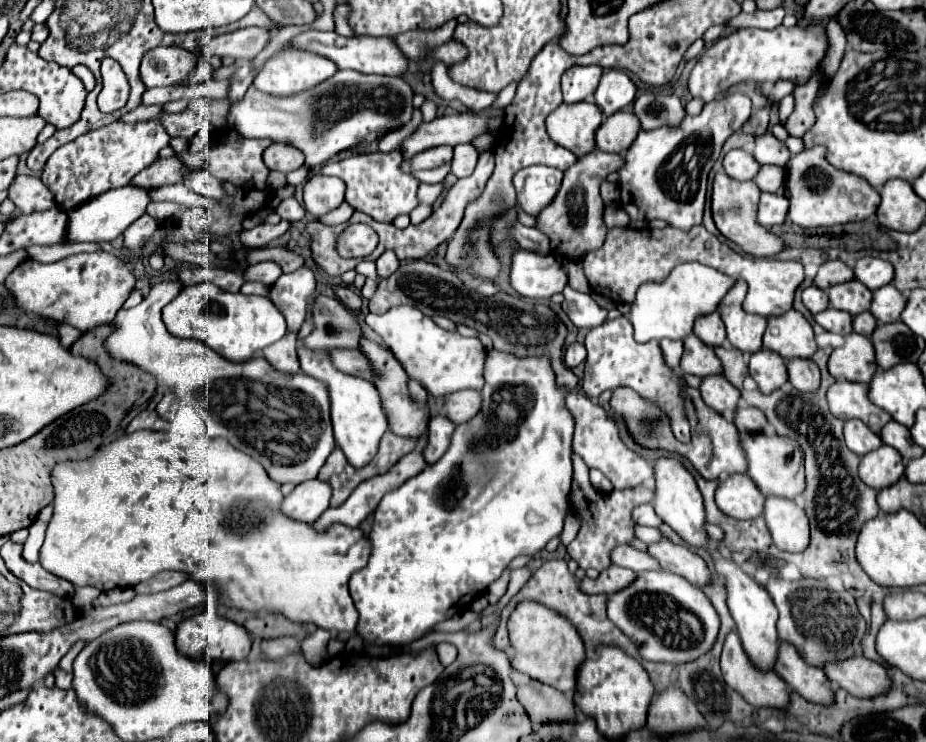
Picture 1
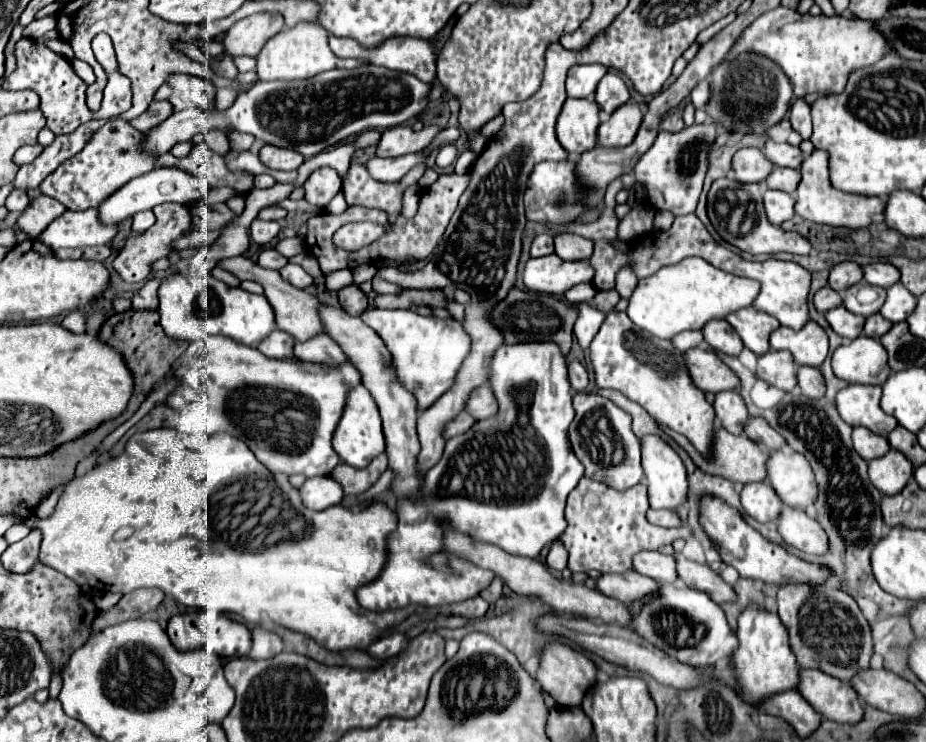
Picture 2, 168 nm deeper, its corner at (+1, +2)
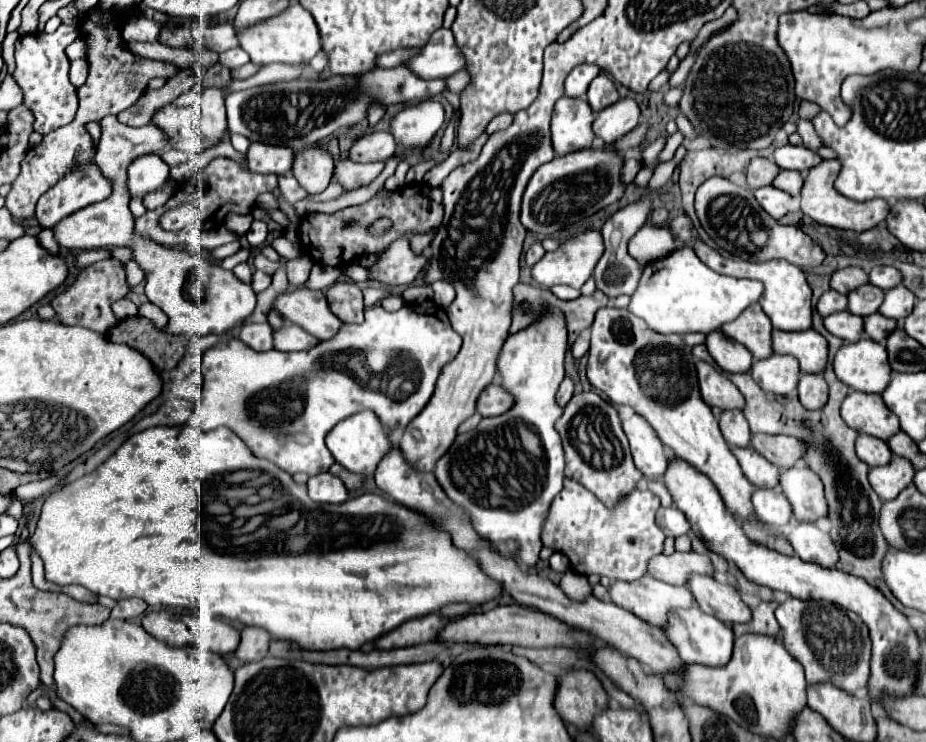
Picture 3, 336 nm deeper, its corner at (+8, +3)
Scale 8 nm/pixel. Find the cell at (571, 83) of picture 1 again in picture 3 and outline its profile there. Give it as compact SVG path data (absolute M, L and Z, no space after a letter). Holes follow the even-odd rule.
M579 64L565 78L565 96L585 96L591 80L601 72L597 64Z

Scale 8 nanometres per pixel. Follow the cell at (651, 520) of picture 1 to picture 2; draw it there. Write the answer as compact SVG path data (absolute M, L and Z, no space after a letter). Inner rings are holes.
M650 509L648 511L648 521L654 523L654 525L660 525L660 527L680 527L682 525L682 519L676 511L656 511L656 509Z

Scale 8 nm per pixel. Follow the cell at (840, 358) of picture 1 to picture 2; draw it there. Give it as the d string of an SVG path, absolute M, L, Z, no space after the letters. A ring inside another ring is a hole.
M860 335L854 341L850 341L848 345L840 345L834 351L834 355L832 355L832 369L834 369L834 375L838 379L844 379L848 383L862 383L862 385L882 385L894 373L888 367L886 349L882 347L882 343L878 343L876 339L864 337L864 335Z

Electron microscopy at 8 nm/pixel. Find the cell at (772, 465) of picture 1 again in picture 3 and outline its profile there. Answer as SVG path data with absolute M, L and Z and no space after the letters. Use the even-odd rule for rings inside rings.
M803 462L781 470L779 486L791 504L795 520L815 522L819 516L827 514L823 484L819 476Z

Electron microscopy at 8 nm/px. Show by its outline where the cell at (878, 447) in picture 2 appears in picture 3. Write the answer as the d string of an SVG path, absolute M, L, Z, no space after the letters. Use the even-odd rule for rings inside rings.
M859 434L855 440L855 450L857 456L867 464L867 466L883 466L887 464L889 458L889 446L885 440L879 440L875 436Z

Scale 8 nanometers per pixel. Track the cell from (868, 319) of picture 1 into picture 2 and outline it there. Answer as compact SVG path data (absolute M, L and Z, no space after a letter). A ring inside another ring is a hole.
M870 315L866 319L866 325L864 325L864 335L866 337L872 337L872 339L880 339L886 331L890 331L892 323L888 319L884 319L882 315Z

